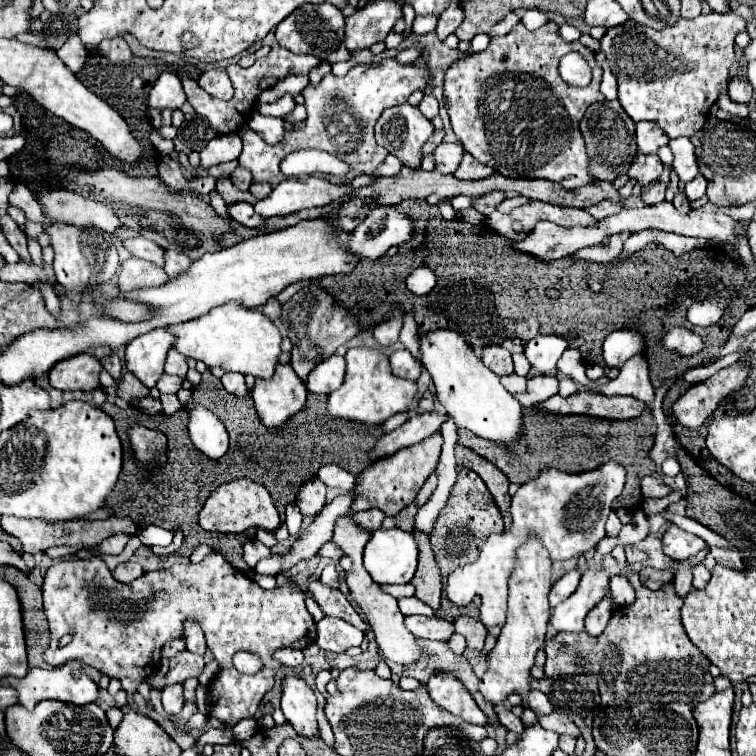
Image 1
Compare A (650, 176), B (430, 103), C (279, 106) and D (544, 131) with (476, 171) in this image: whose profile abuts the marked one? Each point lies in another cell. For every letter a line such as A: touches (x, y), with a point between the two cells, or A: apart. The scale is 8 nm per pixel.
A: apart
B: apart
C: apart
D: touches (480, 161)

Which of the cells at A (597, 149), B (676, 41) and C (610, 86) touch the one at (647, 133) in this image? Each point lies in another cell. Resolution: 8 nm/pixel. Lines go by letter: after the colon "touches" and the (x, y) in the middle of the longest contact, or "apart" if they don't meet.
A: touches (635, 137)
B: touches (656, 124)
C: apart

